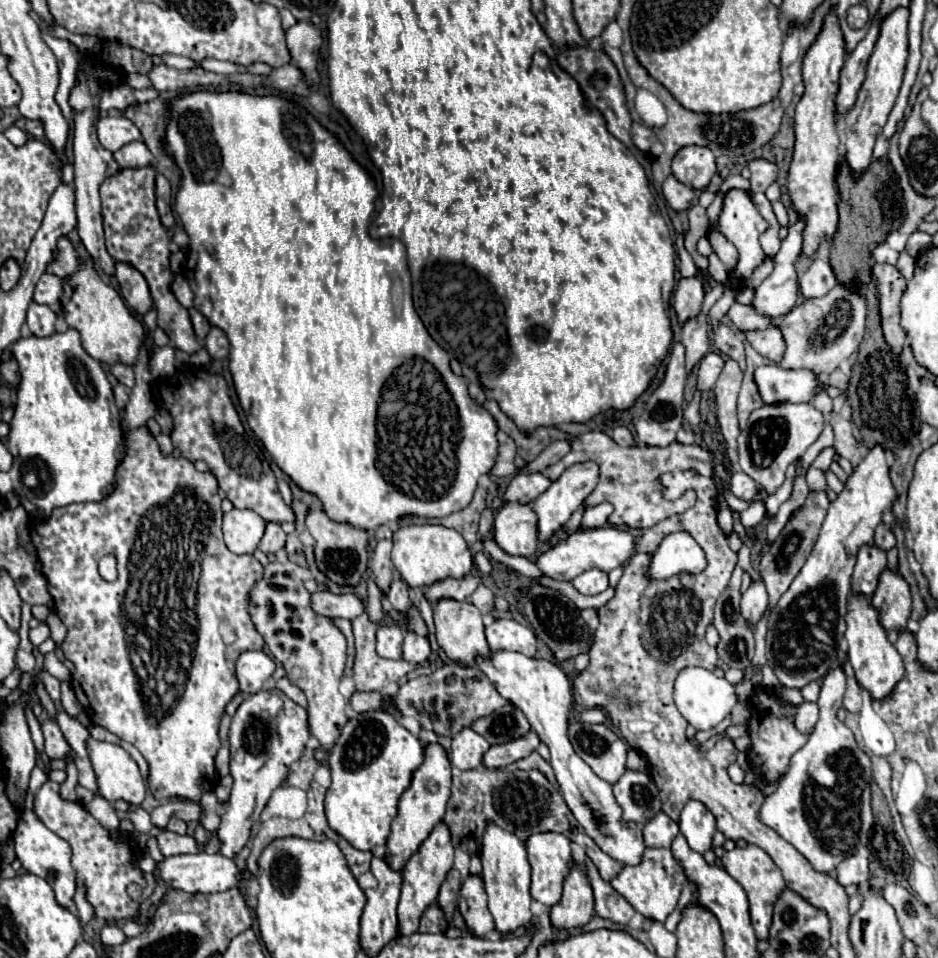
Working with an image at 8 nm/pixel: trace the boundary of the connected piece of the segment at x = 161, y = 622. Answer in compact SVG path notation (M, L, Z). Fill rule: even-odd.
M145 426L139 430L127 432L125 434L125 446L127 446L127 452L125 452L123 462L117 468L117 474L115 474L117 488L113 490L113 494L101 502L71 504L65 508L55 508L47 522L31 526L31 540L37 548L37 554L39 554L39 560L43 566L43 574L49 582L49 594L53 596L55 612L67 628L67 636L65 636L61 648L63 648L65 658L75 664L71 684L75 686L79 700L87 702L85 712L91 716L91 720L95 724L117 734L121 740L131 742L143 754L143 758L149 764L147 784L149 784L151 794L157 800L181 798L181 800L189 800L193 804L199 804L199 798L207 790L211 790L213 784L219 782L219 776L215 772L215 754L221 748L219 720L225 712L225 706L231 702L231 698L239 690L239 680L235 676L235 660L245 650L263 650L263 644L265 644L263 636L259 636L259 632L257 632L257 628L247 612L247 604L251 600L251 588L255 586L255 580L263 578L263 566L253 556L247 556L247 554L237 556L237 554L227 550L223 536L221 536L223 512L221 512L221 498L217 494L219 486L217 486L217 480L211 472L205 472L205 474L197 472L195 466L185 458L173 458L173 456L163 458L155 438L147 432ZM105 554L113 554L117 558L119 578L115 582L105 582L97 572L97 562ZM223 620L235 628L237 640L233 644L225 644L221 634L219 634L219 624Z

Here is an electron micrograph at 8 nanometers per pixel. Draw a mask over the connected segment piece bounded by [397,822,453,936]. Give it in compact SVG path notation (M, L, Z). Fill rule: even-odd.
M441 822L439 826L435 826L435 830L427 836L427 840L417 850L417 854L413 854L411 860L403 868L403 886L401 886L399 922L397 922L399 936L409 936L411 932L419 930L419 916L423 916L423 912L437 900L439 886L445 880L451 866L453 866L451 834L449 834L447 826Z

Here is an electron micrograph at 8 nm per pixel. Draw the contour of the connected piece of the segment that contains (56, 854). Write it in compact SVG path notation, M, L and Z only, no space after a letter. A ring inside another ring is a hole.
M35 768L33 774L31 774L31 788L29 788L29 794L27 794L27 804L25 804L25 810L21 814L21 820L13 832L13 840L15 840L15 852L17 852L17 858L21 860L21 866L35 874L35 876L43 876L43 880L47 880L55 892L55 900L59 906L63 908L71 908L75 906L73 902L73 896L75 896L75 888L77 888L77 876L75 876L75 870L71 866L71 848L69 844L55 836L51 830L45 828L45 824L35 816L33 812L33 796L37 792L37 788L47 780L47 774L45 770L41 768Z

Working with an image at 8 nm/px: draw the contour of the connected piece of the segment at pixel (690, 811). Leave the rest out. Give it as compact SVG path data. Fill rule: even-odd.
M689 800L685 804L681 818L679 818L679 828L681 828L681 834L687 838L689 846L699 854L711 848L713 834L717 832L715 818L697 800Z

